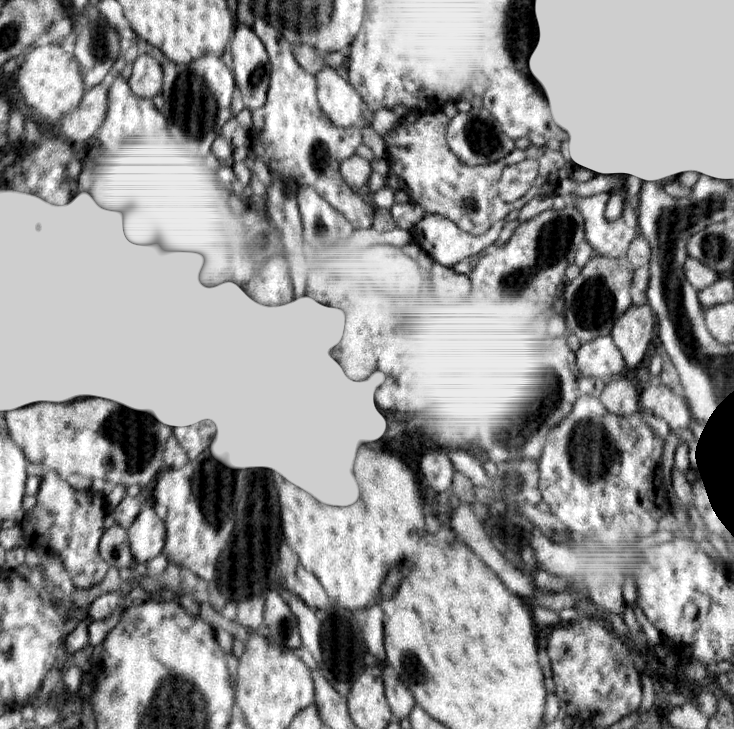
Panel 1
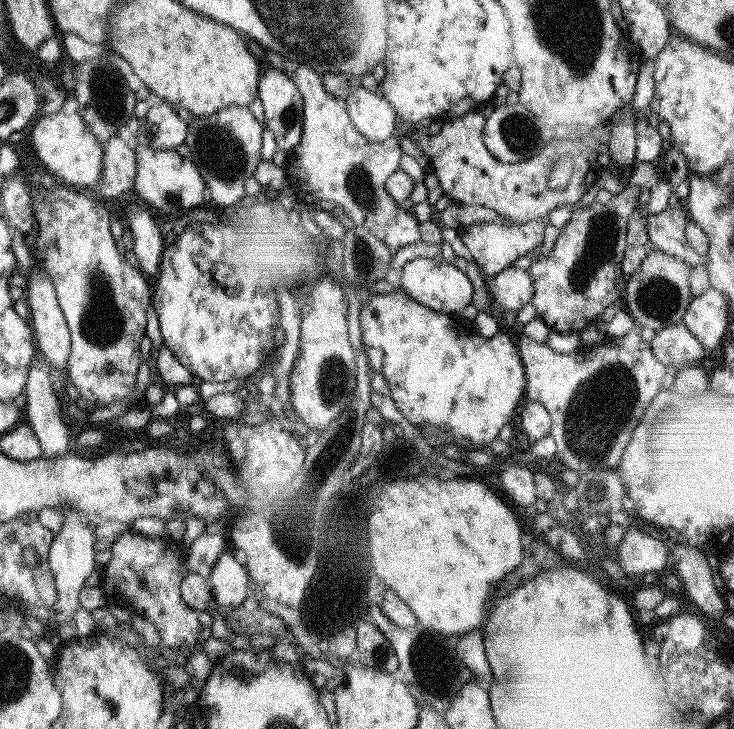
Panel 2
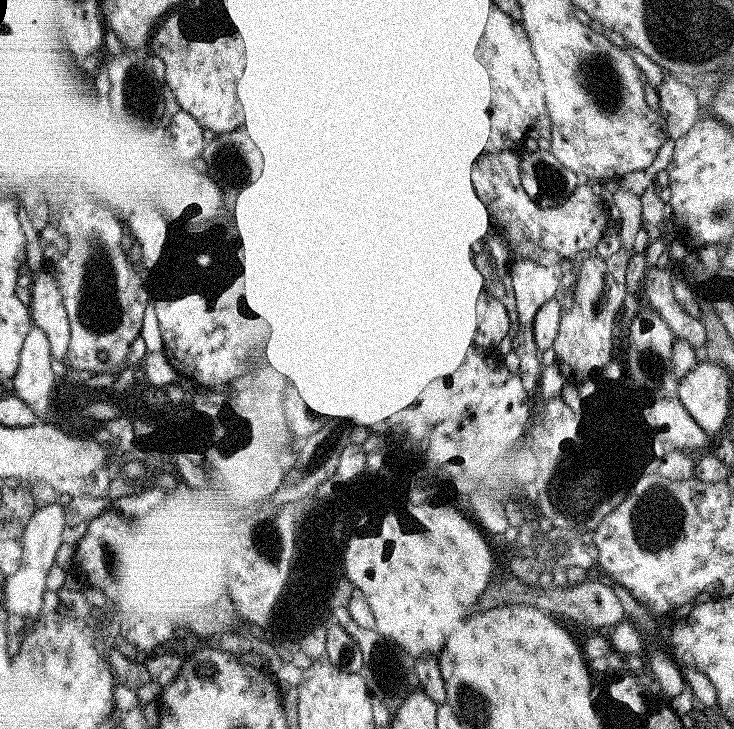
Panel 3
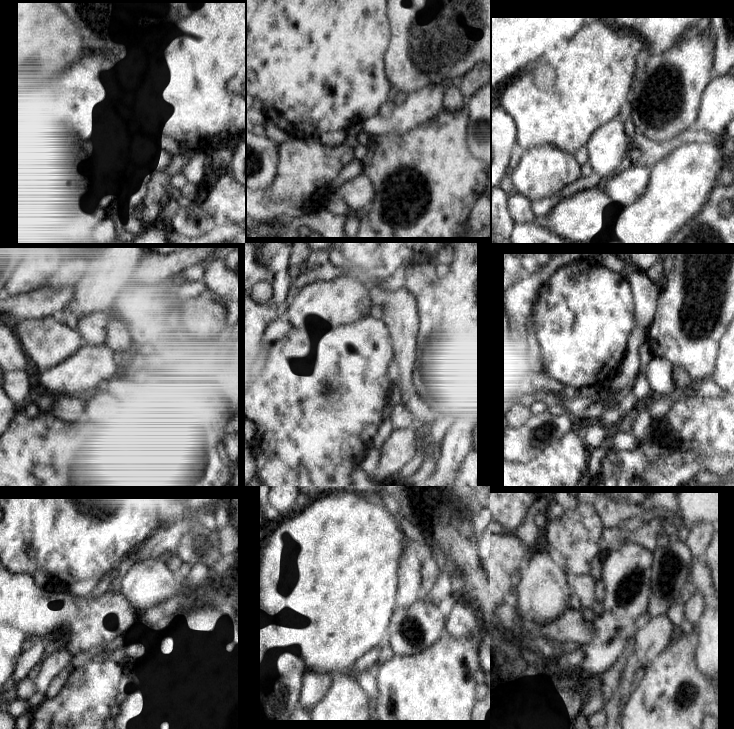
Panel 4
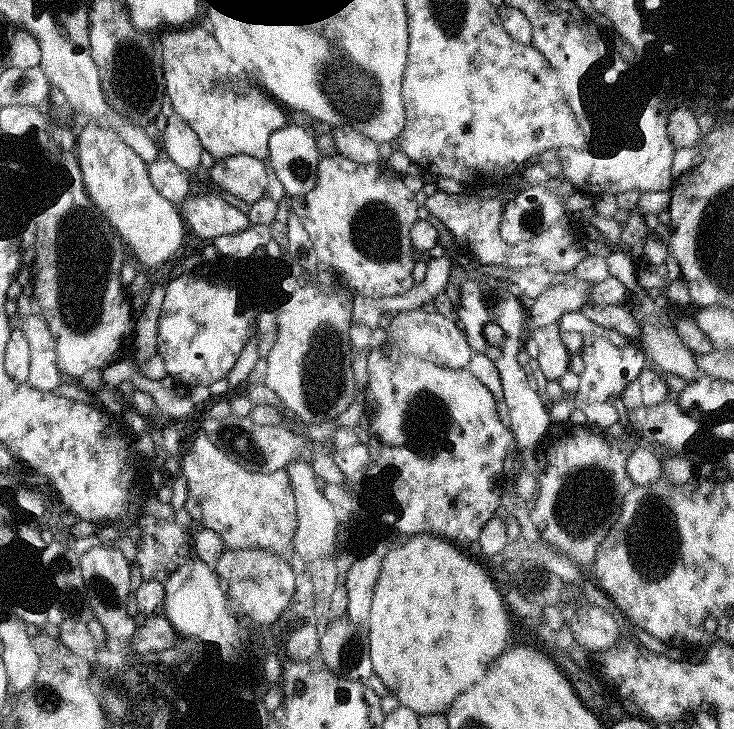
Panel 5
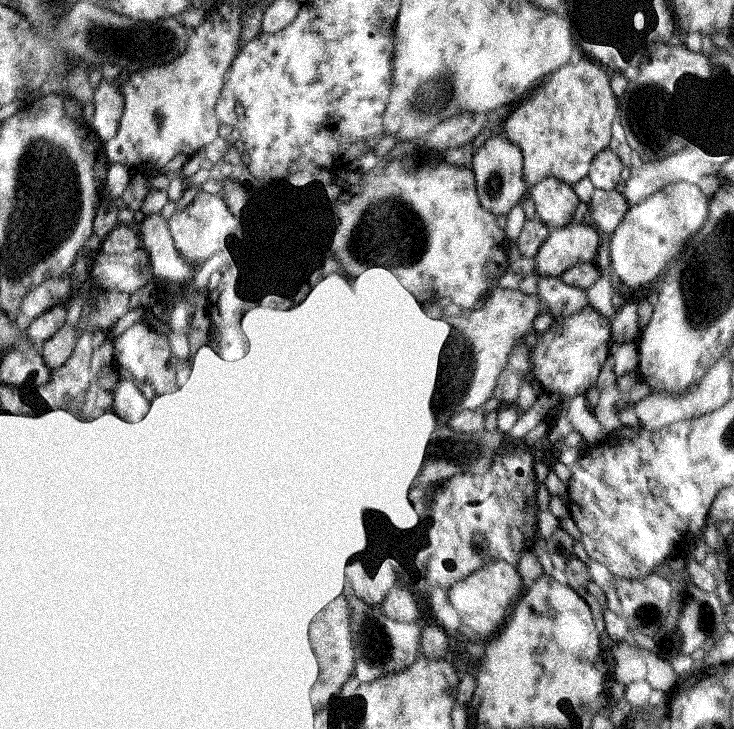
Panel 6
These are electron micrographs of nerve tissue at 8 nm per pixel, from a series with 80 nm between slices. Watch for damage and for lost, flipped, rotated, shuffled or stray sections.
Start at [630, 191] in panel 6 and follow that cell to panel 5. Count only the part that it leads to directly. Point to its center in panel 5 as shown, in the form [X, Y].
[68, 68]

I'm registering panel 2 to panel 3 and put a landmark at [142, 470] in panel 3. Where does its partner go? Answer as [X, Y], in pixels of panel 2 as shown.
[159, 486]

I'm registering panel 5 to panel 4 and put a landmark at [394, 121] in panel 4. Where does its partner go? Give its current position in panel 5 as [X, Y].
[391, 163]

